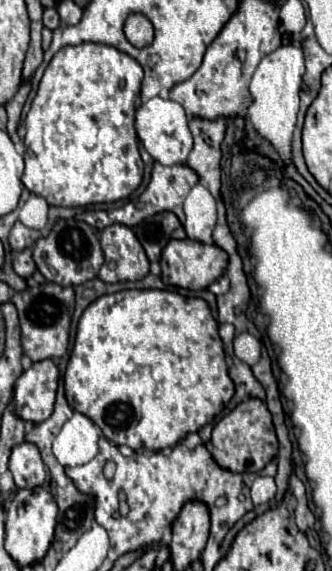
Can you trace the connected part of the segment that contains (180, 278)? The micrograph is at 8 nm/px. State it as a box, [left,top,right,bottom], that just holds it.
[161,240,227,290]

